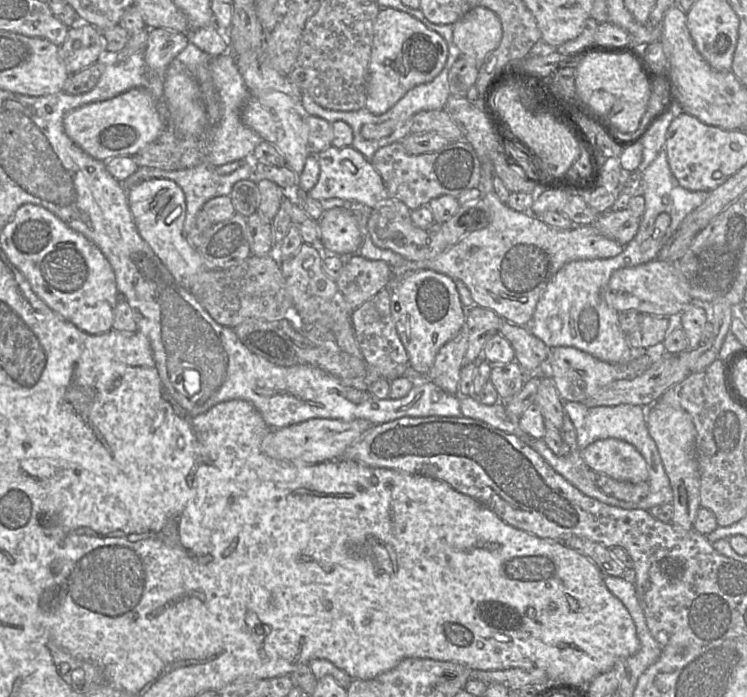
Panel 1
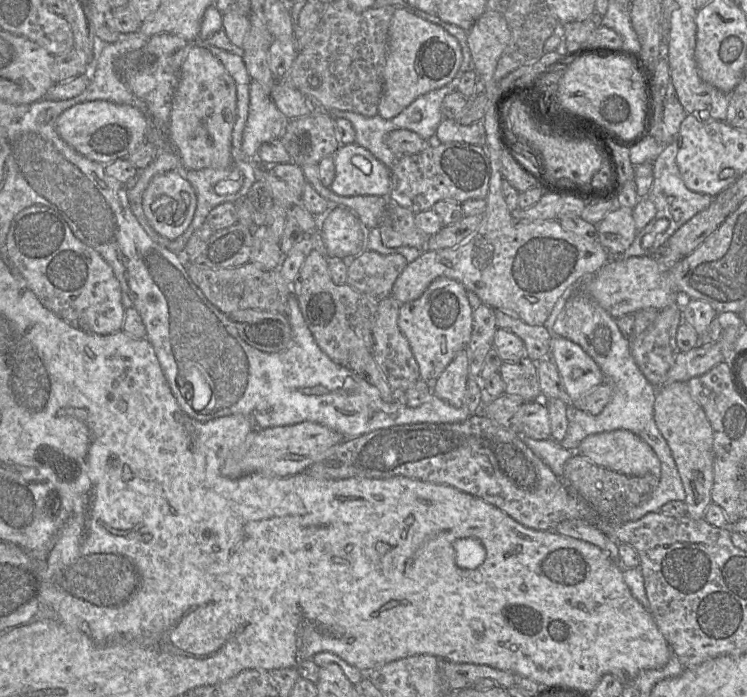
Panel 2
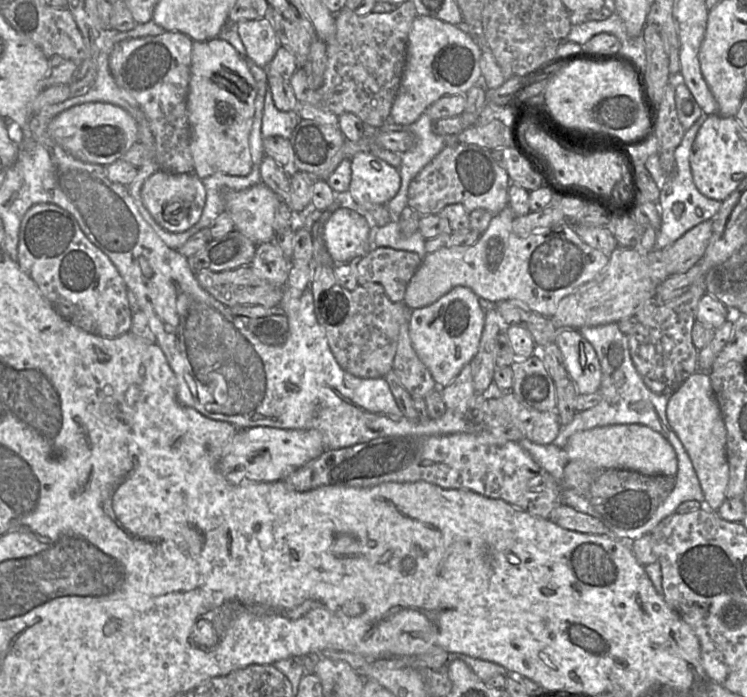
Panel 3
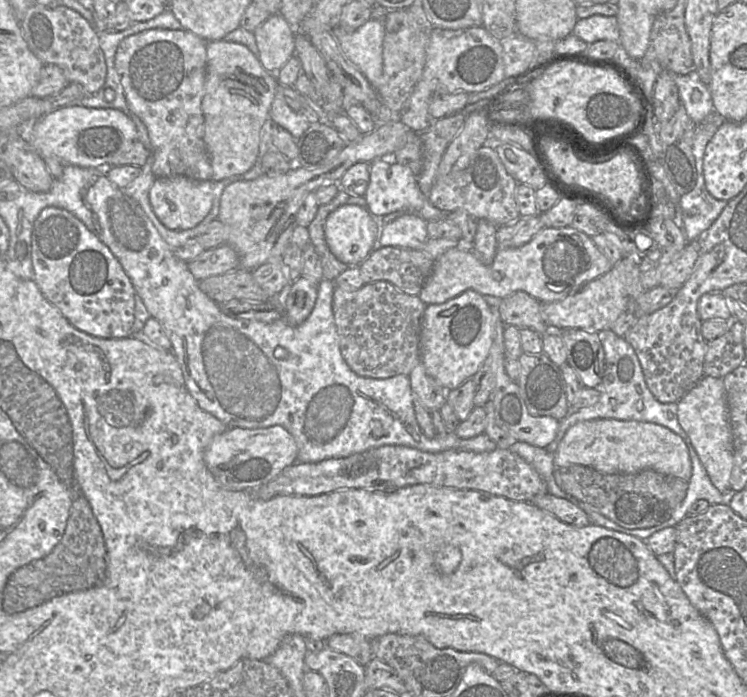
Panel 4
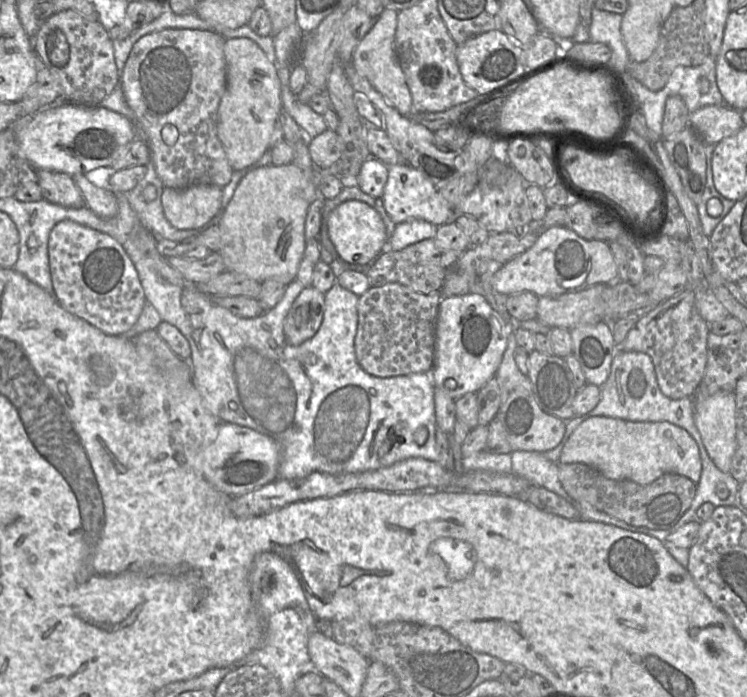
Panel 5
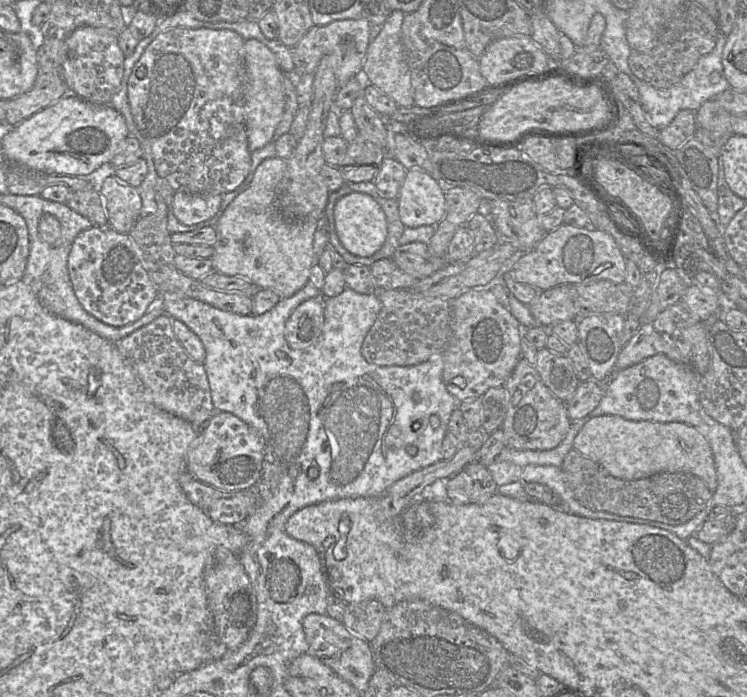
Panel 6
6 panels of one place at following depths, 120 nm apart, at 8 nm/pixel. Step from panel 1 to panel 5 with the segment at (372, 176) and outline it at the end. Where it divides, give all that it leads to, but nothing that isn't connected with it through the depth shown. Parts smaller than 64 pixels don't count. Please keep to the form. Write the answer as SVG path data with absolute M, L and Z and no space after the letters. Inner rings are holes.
M406 163L391 164L388 166L388 178L381 199L385 210L395 224L411 219L425 220L435 226L445 223L454 223L459 213L450 207L436 188L418 170Z

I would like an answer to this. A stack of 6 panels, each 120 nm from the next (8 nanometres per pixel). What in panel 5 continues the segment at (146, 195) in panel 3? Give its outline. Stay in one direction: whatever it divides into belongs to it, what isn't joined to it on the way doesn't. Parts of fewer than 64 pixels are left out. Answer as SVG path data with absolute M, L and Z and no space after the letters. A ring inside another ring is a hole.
M194 185L186 189L165 187L161 202L164 215L173 227L198 229L217 216L222 195L222 188L216 185Z

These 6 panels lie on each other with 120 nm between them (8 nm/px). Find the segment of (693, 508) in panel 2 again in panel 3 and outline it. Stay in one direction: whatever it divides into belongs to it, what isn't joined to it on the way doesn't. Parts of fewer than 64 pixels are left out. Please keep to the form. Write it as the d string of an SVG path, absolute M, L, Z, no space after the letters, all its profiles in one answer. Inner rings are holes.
M707 371L692 374L668 397L666 417L692 462L704 495L702 506L717 511L726 499L729 466L726 428Z

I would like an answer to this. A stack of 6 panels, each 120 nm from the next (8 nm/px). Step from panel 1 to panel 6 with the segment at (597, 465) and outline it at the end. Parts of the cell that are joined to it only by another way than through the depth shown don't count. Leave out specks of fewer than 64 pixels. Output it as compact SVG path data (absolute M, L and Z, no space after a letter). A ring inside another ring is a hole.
M618 415L591 418L576 435L573 448L621 480L638 480L660 473L697 476L714 493L717 472L711 447L694 427L681 422L630 421Z

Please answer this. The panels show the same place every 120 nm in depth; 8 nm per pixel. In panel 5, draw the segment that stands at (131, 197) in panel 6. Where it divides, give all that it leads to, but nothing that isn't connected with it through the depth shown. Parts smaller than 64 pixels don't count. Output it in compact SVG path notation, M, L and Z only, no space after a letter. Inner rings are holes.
M85 175L71 176L81 190L86 206L97 216L108 219L118 213L117 192L111 189L99 188L92 184Z

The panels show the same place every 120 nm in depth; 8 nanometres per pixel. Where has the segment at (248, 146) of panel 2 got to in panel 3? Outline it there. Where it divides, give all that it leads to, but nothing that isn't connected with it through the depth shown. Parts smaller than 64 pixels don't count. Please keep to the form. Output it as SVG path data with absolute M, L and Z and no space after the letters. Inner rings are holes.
M268 89L264 98L261 125L263 139L270 136L281 136L289 139L300 120L294 111L284 112L277 109Z

